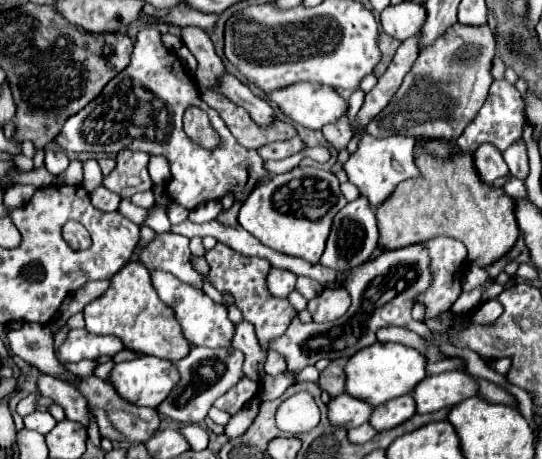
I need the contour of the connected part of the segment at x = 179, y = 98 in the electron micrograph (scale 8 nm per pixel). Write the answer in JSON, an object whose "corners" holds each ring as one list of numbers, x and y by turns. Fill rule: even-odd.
{"corners":[[144,26,138,32,128,68,88,108,66,120,56,144,66,152,118,154,120,150,138,150,150,156,164,156,172,172,166,188,168,198,188,210,208,200,222,200,226,194,234,194,234,202,244,202,258,184,272,176,258,152,240,146,220,114,200,100,194,78,182,60,162,44,162,34,152,26],[190,104,210,114,210,122,222,138,220,148,208,152,188,140,182,130,182,114]]}

